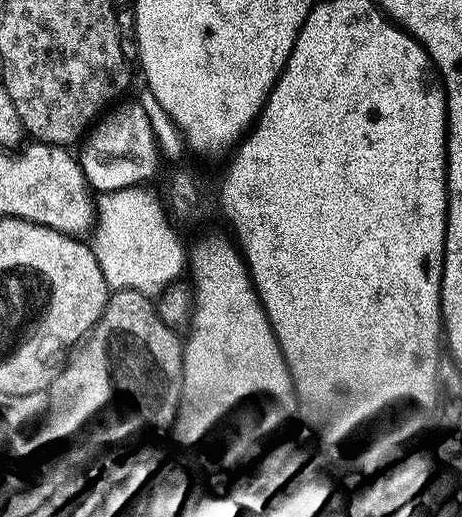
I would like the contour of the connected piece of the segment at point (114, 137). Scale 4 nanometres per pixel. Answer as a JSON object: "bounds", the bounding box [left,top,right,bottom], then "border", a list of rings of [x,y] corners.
{"bounds":[81,100,153,189],"border":[[[138,100],[118,101],[86,130],[81,141],[83,169],[91,180],[90,184],[100,189],[120,189],[123,185],[130,185],[136,179],[142,178],[145,173],[143,160],[153,153],[151,132]]]}

